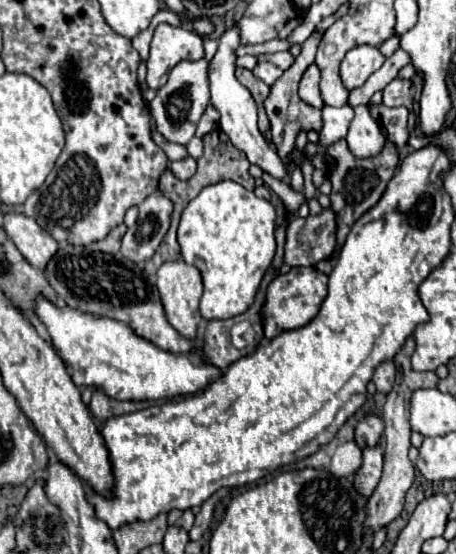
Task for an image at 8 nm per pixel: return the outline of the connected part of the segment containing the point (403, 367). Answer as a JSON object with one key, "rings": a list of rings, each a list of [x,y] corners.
{"rings":[[[413,337],[407,339],[407,343],[403,345],[403,349],[397,353],[397,357],[393,359],[397,365],[397,385],[393,387],[393,391],[387,395],[387,403],[383,407],[383,421],[385,421],[385,451],[383,451],[383,475],[373,491],[373,495],[369,497],[367,503],[367,521],[365,521],[365,529],[381,529],[383,525],[389,525],[395,517],[399,517],[399,513],[403,511],[403,503],[405,503],[405,493],[411,487],[411,483],[415,481],[415,467],[407,457],[407,451],[411,447],[409,437],[411,437],[411,427],[409,427],[409,403],[411,403],[411,393],[415,389],[421,387],[437,387],[439,379],[433,371],[425,371],[425,373],[417,373],[411,369],[411,361],[409,357],[415,351],[415,341]]]}

